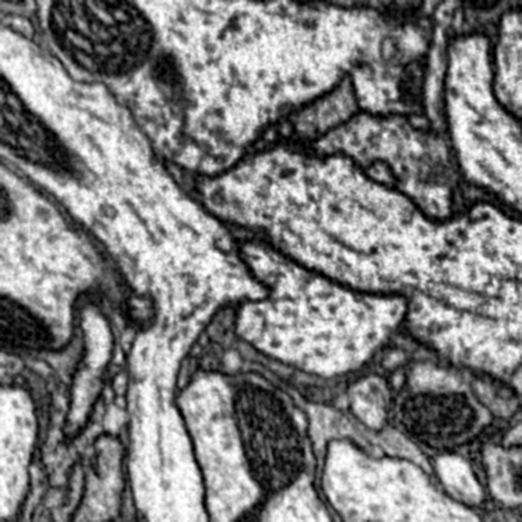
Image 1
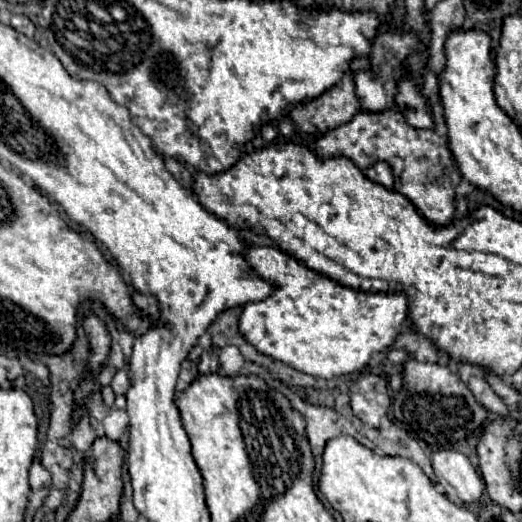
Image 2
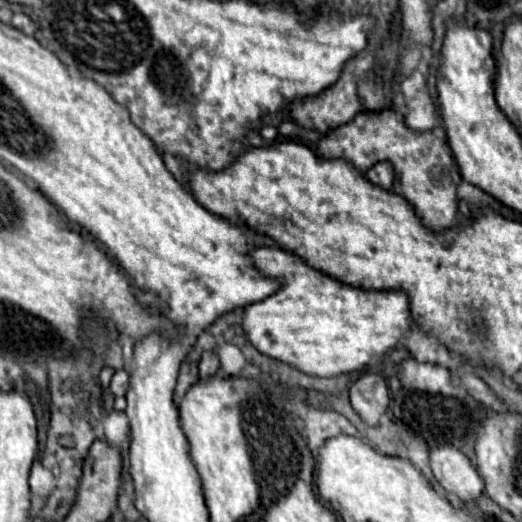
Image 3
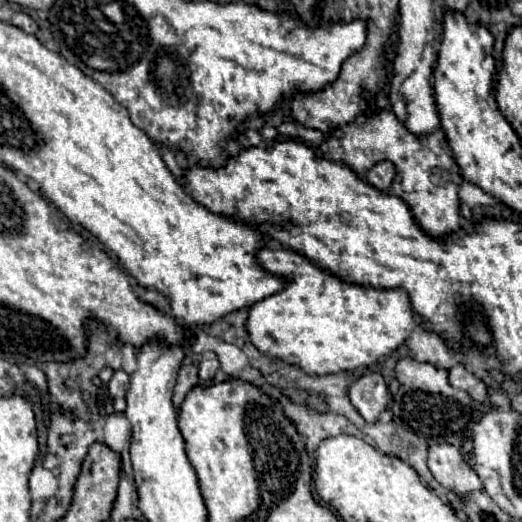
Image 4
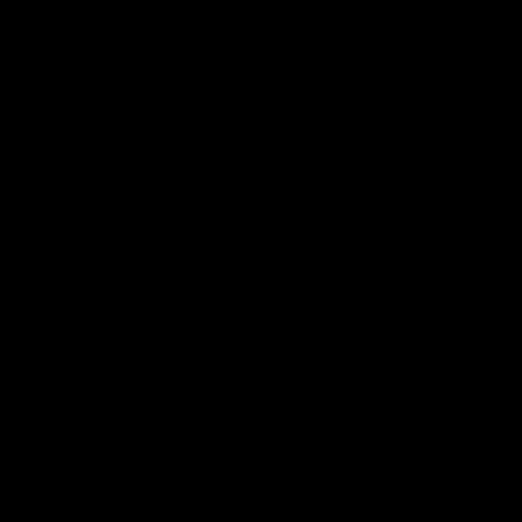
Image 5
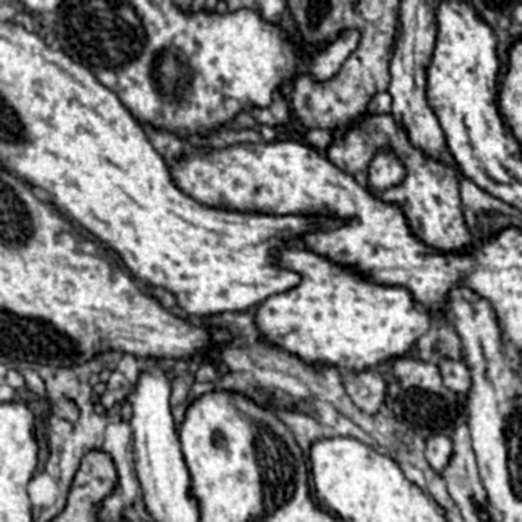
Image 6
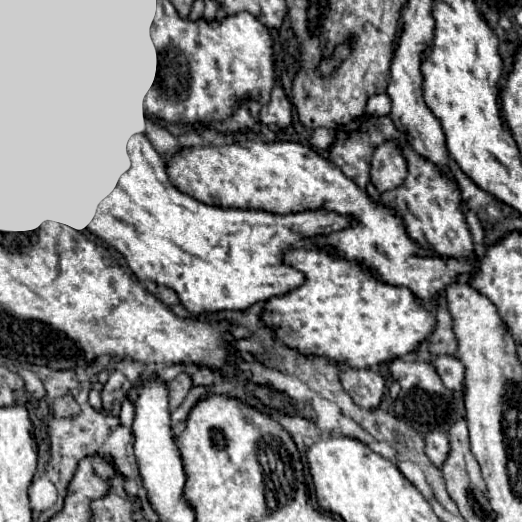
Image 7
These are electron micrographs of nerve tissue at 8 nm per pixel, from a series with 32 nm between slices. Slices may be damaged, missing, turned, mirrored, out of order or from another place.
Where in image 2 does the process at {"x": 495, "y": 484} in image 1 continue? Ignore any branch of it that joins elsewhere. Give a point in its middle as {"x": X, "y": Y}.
{"x": 518, "y": 473}

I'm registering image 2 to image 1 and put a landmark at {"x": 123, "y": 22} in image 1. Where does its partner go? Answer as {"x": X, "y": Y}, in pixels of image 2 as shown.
{"x": 123, "y": 22}

